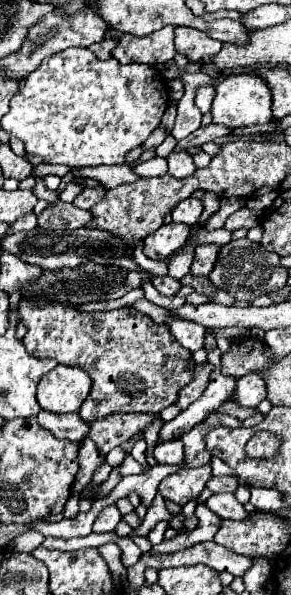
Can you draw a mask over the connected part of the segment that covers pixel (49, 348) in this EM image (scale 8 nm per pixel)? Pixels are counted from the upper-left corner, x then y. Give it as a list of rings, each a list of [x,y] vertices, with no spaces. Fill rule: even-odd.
[[[22,298],[18,320],[26,326],[22,342],[30,356],[54,358],[58,364],[76,366],[90,374],[92,390],[78,410],[86,424],[110,414],[158,414],[178,400],[178,392],[194,374],[192,354],[174,340],[164,324],[154,324],[134,308],[80,312],[72,304]]]

